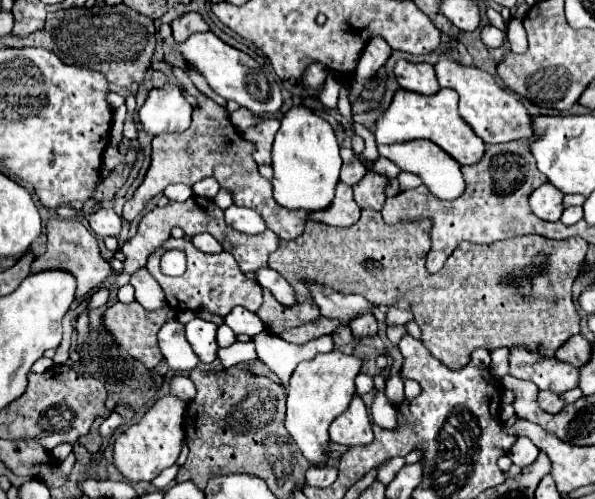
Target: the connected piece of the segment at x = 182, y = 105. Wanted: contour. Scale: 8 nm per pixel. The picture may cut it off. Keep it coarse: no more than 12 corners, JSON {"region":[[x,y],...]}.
{"region":[[180,84],[148,92],[138,122],[150,136],[184,132],[192,106]]}

